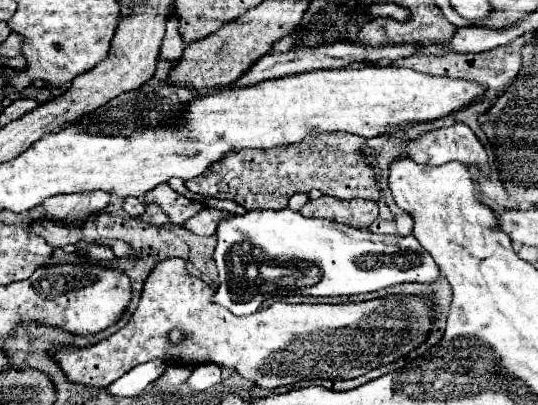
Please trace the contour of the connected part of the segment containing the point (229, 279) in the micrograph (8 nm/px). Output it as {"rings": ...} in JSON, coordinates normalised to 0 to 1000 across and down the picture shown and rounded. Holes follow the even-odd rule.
{"rings":[[[478,516],[459,521],[455,531],[437,531],[418,541],[403,560],[403,590],[418,600],[403,600],[400,610],[400,649],[407,664],[407,714],[400,723],[400,743],[433,768],[437,778],[467,778],[481,763],[481,753],[504,728],[667,728],[690,723],[716,709],[745,704],[745,699],[809,699],[816,689],[816,659],[801,640],[801,630],[779,605],[768,580],[697,580],[686,570],[671,570],[649,560],[641,551],[626,551],[615,541],[571,541],[559,526],[541,516]],[[693,630],[690,664],[667,659],[667,635]],[[712,635],[727,635],[727,649],[716,654]],[[489,654],[519,654],[530,659],[530,684],[481,684],[481,664]],[[496,694],[511,699],[515,719],[481,723],[481,709]]]}

